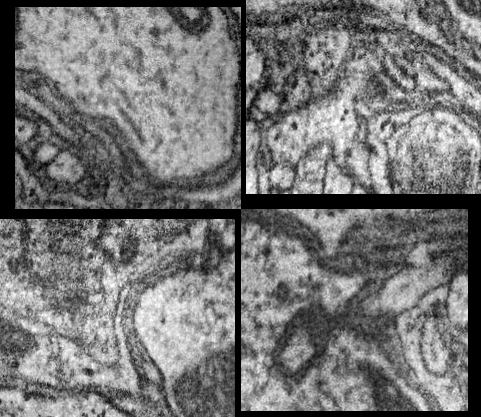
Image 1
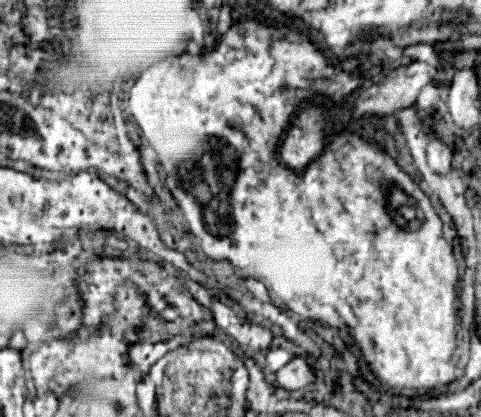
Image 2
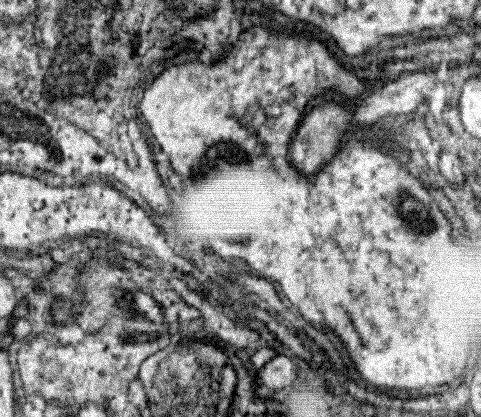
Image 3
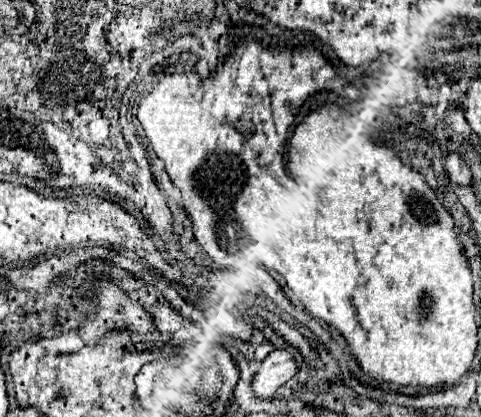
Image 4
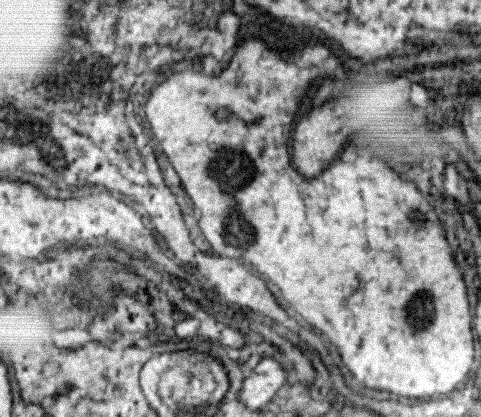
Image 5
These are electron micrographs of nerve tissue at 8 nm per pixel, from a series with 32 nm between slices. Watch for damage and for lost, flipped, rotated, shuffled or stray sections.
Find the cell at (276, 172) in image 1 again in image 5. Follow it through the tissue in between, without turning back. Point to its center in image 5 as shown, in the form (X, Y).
(33, 415)

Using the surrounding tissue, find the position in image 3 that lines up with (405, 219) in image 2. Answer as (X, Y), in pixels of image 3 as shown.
(416, 222)

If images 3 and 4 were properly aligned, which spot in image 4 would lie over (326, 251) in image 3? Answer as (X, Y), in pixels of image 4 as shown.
(331, 244)

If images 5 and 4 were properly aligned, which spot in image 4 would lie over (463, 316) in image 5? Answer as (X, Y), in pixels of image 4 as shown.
(468, 309)

